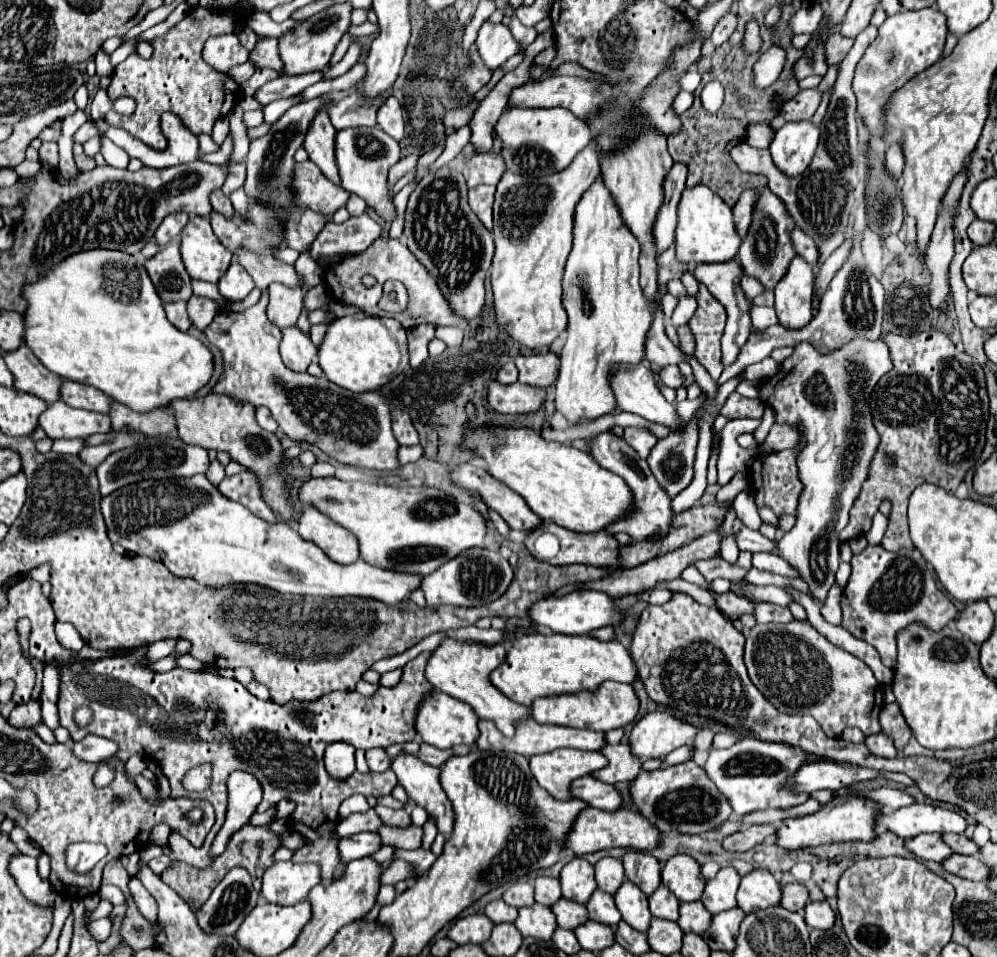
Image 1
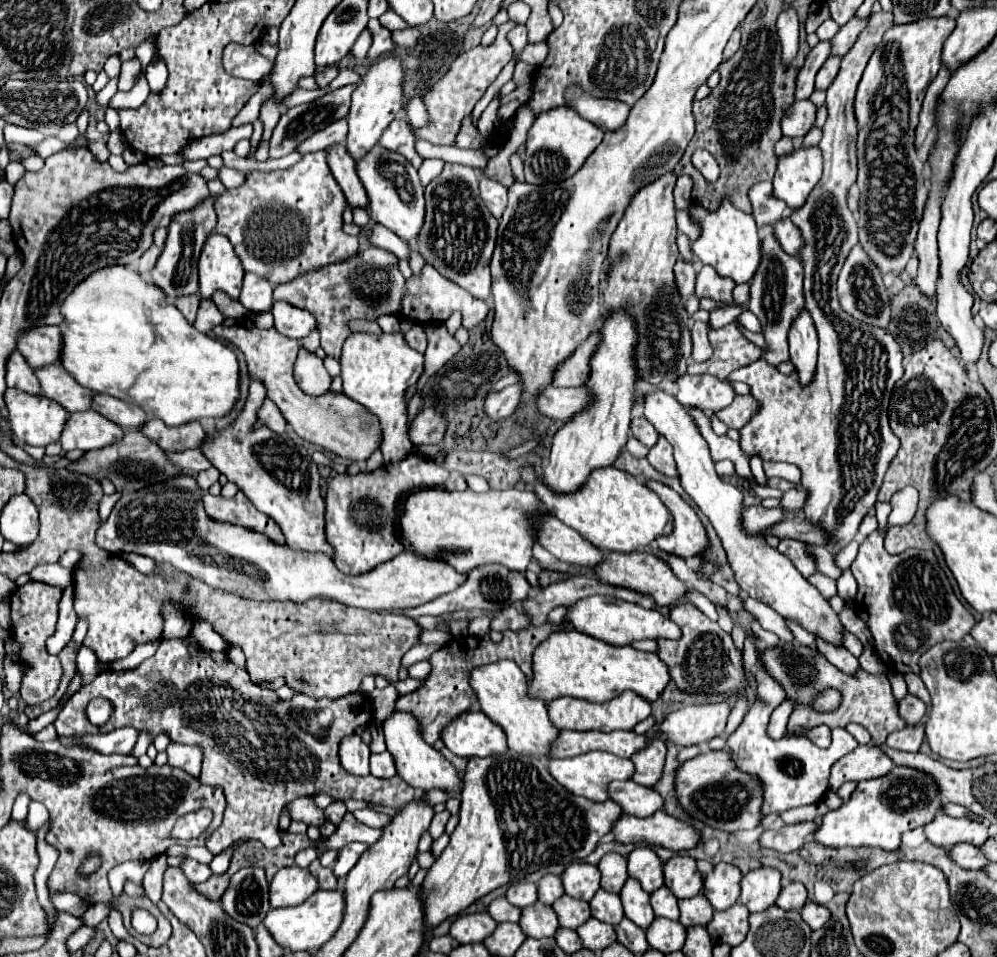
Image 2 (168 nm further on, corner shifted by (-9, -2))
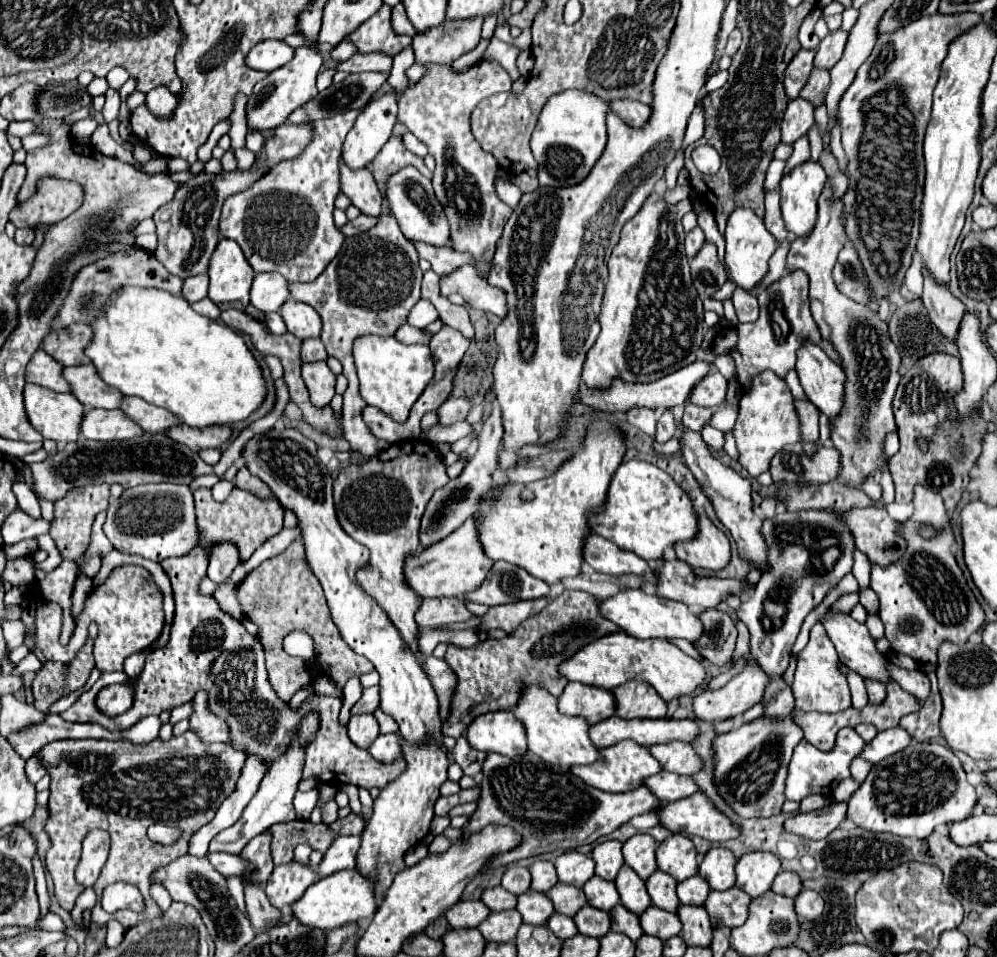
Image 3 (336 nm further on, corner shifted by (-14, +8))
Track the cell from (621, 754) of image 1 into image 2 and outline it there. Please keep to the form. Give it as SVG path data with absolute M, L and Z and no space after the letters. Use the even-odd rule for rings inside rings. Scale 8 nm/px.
M654 736L650 740L650 746L646 746L646 750L638 750L638 754L634 754L634 758L630 758L636 766L632 780L642 786L656 784L662 774L664 756L666 756L666 744Z

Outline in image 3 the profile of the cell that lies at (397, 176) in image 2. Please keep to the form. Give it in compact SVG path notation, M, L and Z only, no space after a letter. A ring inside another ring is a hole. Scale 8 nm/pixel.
M407 166L395 176L391 176L387 184L387 200L407 240L425 242L431 246L451 246L451 230L449 230L449 220L443 212L443 206L433 194L431 180L421 176L417 168Z

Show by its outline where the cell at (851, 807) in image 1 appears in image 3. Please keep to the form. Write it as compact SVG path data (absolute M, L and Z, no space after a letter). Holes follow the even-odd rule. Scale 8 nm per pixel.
M913 742L887 760L873 764L865 782L849 800L847 820L869 832L927 838L941 824L953 824L973 816L975 804L975 788L967 782L959 758L935 742Z

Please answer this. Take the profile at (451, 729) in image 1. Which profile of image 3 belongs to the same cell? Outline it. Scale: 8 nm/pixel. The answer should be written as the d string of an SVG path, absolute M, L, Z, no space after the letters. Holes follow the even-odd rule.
M511 710L489 712L473 720L465 732L469 744L483 752L519 756L527 752L527 734Z

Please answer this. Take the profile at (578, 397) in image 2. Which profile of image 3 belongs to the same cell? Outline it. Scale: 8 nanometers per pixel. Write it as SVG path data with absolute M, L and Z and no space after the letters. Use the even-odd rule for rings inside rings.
M695 360L693 364L663 376L661 380L649 382L649 384L627 384L623 380L613 380L611 388L607 390L581 390L579 392L579 402L591 408L599 408L605 412L625 412L631 408L651 408L651 410L669 410L675 406L681 406L683 402L689 400L695 384L699 384L699 380L703 380L703 376L707 376L711 372L711 362L707 360Z

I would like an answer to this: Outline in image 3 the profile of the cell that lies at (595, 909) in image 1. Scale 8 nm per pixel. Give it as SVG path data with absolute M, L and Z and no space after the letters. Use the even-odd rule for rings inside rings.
M591 876L585 886L583 892L587 896L587 904L599 910L611 910L615 904L619 904L619 894L615 888L615 882L607 882L599 876Z

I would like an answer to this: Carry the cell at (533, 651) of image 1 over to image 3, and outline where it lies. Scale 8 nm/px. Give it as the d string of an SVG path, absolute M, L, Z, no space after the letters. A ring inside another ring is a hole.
M615 632L595 640L593 644L587 644L575 656L565 660L559 666L559 672L573 682L599 686L605 690L613 690L629 680L643 680L651 684L665 702L693 694L699 686L705 684L707 676L703 662L693 660L669 640L635 640L625 632Z

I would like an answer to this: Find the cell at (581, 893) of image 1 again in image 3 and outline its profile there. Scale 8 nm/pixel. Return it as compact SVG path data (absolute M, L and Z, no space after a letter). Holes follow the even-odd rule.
M567 850L555 860L557 876L563 884L571 884L581 888L587 878L595 874L595 862L591 856L585 856L577 850Z

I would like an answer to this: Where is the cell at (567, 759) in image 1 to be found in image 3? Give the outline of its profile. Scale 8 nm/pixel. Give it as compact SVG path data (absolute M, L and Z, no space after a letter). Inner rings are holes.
M623 740L621 744L609 746L609 748L601 750L601 754L605 756L605 762L597 762L597 764L589 764L589 766L575 766L571 770L585 784L599 788L603 792L631 792L631 790L639 788L647 776L659 774L663 770L663 766L651 756L649 748L645 748L633 740Z

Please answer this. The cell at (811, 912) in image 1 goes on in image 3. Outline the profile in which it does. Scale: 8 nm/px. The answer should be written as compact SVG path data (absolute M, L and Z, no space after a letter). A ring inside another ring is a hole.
M801 890L795 898L795 914L799 920L815 920L823 912L823 898L813 890Z

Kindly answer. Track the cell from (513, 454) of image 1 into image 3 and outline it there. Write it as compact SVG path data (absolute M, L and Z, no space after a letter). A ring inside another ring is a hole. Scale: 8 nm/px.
M629 460L617 468L609 486L607 506L601 514L591 516L591 528L619 548L651 562L663 560L665 550L679 540L693 540L699 526L689 494L667 472L643 460Z

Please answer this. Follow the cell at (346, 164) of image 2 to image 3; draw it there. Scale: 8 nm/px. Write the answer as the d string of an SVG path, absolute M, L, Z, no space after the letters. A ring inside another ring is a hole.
M341 164L341 192L361 210L361 214L377 218L383 212L383 200L369 170L351 172Z

